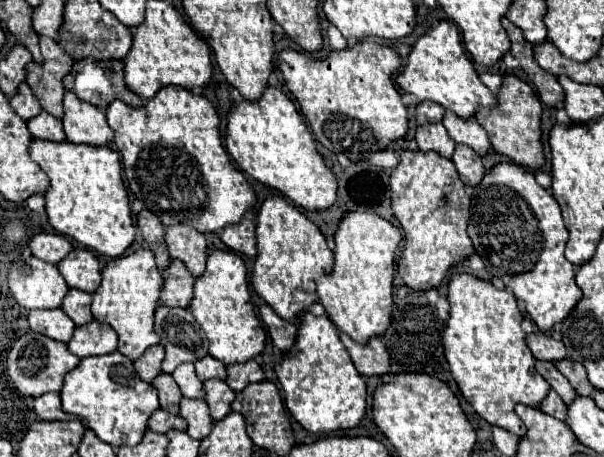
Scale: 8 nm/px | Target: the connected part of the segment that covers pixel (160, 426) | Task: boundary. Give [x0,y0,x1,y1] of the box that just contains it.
[148,409,186,433]

